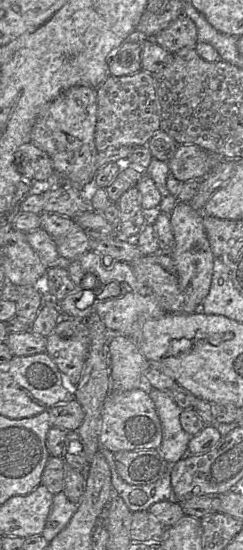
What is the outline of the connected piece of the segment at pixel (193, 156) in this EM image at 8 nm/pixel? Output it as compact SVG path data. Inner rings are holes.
M177 145L167 164L170 173L180 182L200 180L211 170L208 152L197 145Z

